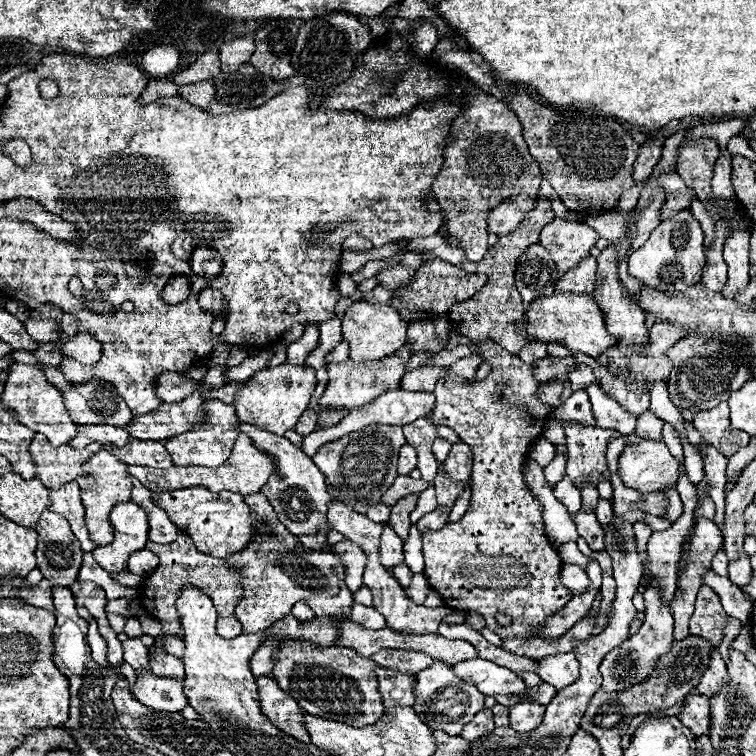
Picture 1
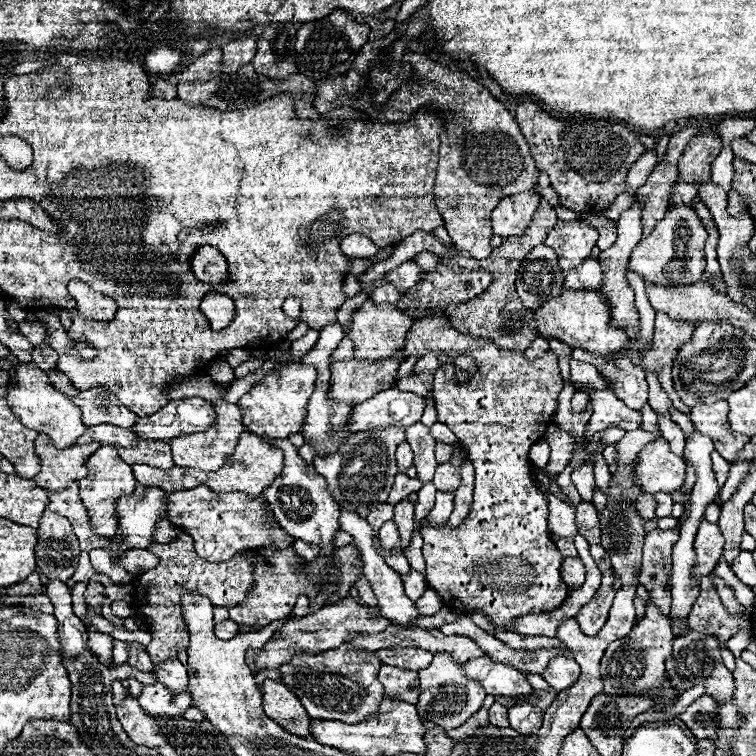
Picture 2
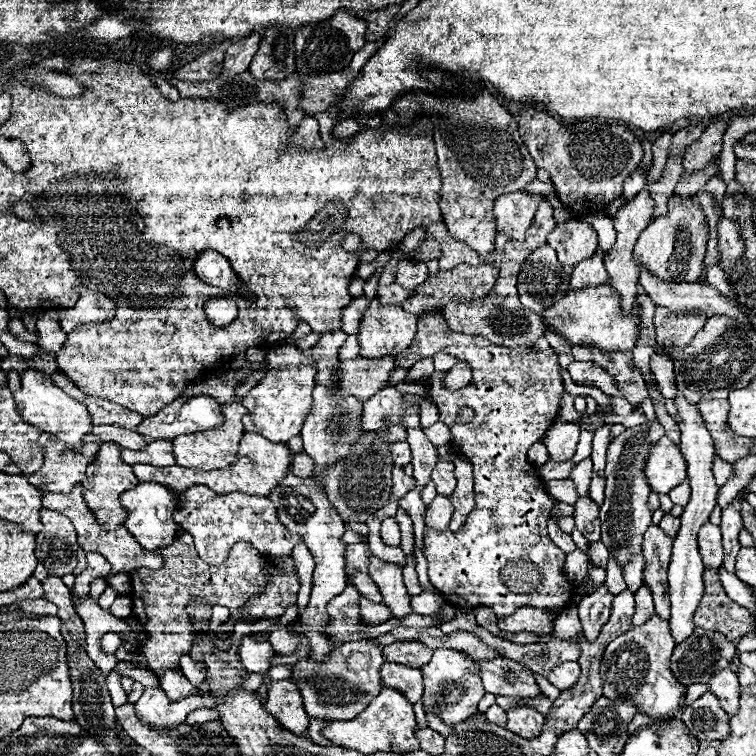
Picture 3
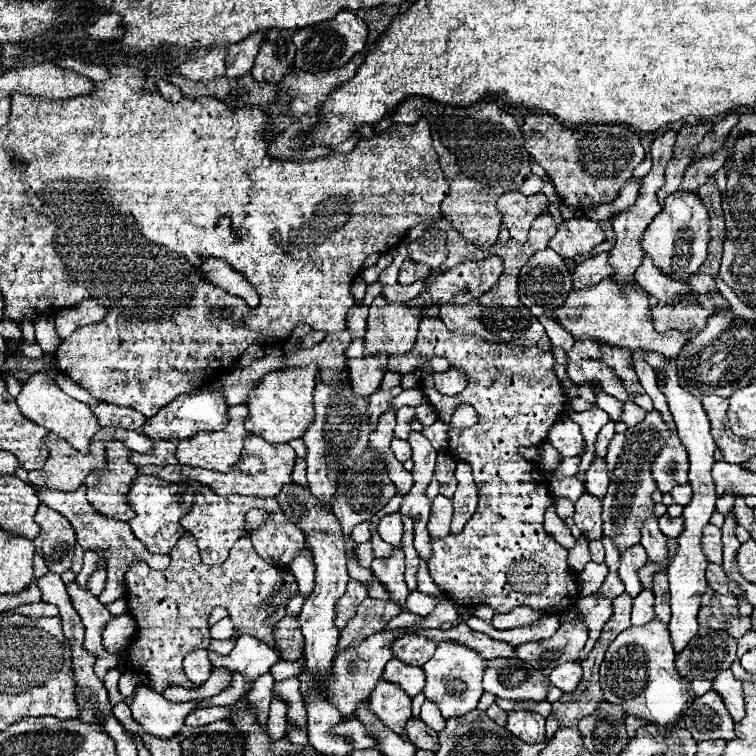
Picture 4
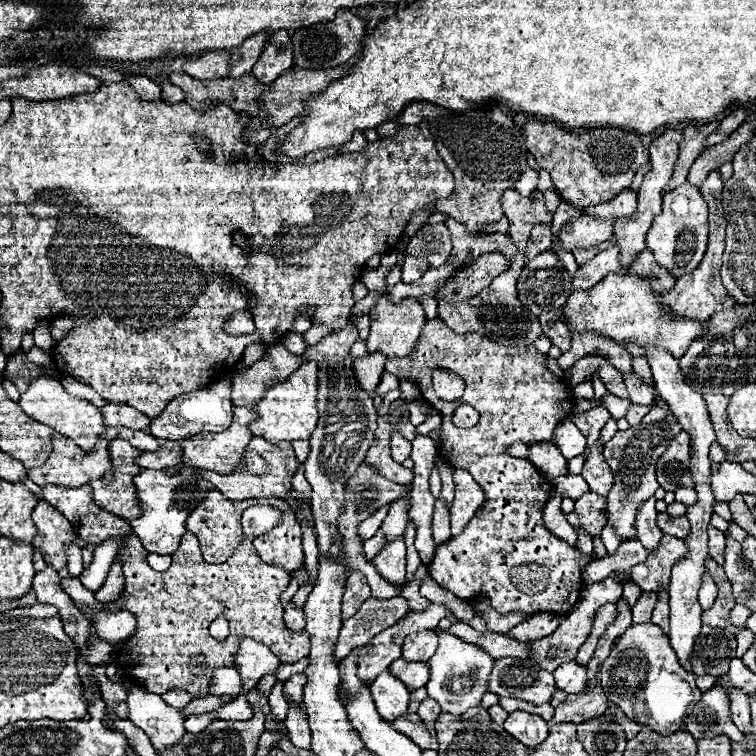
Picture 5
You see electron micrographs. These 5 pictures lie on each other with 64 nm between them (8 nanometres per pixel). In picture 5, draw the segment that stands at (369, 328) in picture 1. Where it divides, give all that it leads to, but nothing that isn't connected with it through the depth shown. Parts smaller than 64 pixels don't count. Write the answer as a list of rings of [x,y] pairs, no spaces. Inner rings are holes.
[[[380,296],[376,306],[370,310],[370,334],[366,340],[368,354],[382,352],[392,358],[402,358],[410,354],[412,348],[416,346],[416,340],[420,336],[420,328],[424,326],[424,322],[426,322],[426,316],[416,298],[406,298],[404,302],[396,304],[388,296]]]

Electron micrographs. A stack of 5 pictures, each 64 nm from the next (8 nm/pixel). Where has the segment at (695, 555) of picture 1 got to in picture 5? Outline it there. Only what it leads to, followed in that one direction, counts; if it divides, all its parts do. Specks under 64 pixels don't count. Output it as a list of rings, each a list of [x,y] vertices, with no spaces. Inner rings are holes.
[[[708,526],[708,554],[718,564],[724,562],[724,532],[714,526]]]

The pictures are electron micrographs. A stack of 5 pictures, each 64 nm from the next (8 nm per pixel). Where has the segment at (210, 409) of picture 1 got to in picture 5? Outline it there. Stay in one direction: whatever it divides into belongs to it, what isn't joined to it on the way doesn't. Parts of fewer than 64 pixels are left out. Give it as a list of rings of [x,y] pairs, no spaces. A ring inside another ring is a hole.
[[[234,408],[234,422],[224,432],[216,432],[216,434],[214,432],[200,432],[200,434],[180,442],[180,446],[182,446],[182,462],[186,466],[212,470],[212,472],[218,472],[218,474],[234,472],[234,468],[242,460],[242,452],[244,452],[248,440],[252,438],[252,434],[248,432],[248,422],[252,422],[252,420],[256,420],[256,414],[250,408]]]

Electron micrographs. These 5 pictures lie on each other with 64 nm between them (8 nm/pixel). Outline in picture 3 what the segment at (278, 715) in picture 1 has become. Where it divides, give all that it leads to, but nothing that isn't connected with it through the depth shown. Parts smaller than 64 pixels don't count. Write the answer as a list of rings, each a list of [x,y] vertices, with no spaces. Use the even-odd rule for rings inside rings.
[[[272,680],[264,708],[280,722],[282,728],[304,736],[308,732],[308,714],[302,706],[302,696],[290,680]]]

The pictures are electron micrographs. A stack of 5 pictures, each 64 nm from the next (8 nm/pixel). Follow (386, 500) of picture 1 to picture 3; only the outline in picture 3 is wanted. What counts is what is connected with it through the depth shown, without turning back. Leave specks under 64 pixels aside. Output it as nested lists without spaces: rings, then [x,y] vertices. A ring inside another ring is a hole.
[[[394,466],[392,470],[392,492],[391,501],[399,501],[407,492],[416,488],[416,480],[412,476],[405,474],[399,466]]]

